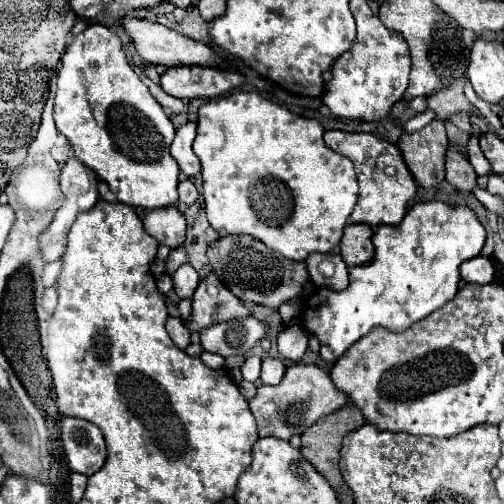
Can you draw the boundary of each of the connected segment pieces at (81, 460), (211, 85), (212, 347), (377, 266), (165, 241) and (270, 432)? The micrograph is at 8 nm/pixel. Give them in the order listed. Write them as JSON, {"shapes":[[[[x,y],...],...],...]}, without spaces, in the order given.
{"shapes":[[[[63,417],[61,439],[71,471],[93,475],[103,467],[107,451],[105,451],[103,433],[97,425],[85,419]]],[[[171,67],[161,77],[165,93],[179,99],[215,99],[229,89],[239,87],[245,81],[243,75],[215,69],[215,67]]],[[[245,317],[211,325],[207,329],[201,329],[199,335],[205,351],[229,357],[245,355],[259,339],[269,337],[269,329],[255,317]]],[[[443,201],[415,203],[403,217],[399,225],[381,225],[373,235],[375,257],[369,265],[349,269],[349,287],[335,293],[331,289],[317,289],[305,299],[301,311],[301,325],[319,337],[321,357],[325,361],[337,361],[357,339],[367,335],[373,327],[381,325],[389,331],[401,333],[409,329],[411,323],[425,319],[435,309],[443,307],[457,293],[459,285],[459,265],[481,253],[485,245],[485,227],[479,223],[477,215],[467,205],[449,205]]],[[[173,205],[171,209],[153,209],[143,217],[145,231],[169,249],[177,249],[185,241],[183,213]]],[[[291,365],[287,367],[287,373],[279,385],[257,387],[255,397],[249,401],[249,407],[257,419],[259,437],[277,437],[289,441],[293,435],[303,435],[303,431],[309,429],[319,417],[337,411],[347,401],[347,393],[335,387],[325,369],[317,365]]]]}

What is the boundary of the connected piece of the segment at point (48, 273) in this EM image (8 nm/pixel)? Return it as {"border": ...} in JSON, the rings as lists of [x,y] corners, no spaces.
{"border":[[[53,261],[53,263],[49,263],[49,265],[45,267],[45,271],[43,271],[43,281],[45,281],[47,287],[51,287],[51,283],[57,281],[57,275],[59,275],[59,271],[61,271],[61,265],[63,265],[63,261]]]}

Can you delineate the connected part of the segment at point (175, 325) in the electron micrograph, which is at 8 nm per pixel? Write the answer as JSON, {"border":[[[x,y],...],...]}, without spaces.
{"border":[[[169,317],[167,319],[167,325],[165,325],[169,337],[173,339],[173,343],[179,347],[179,349],[187,349],[187,345],[191,343],[191,333],[189,329],[185,327],[185,323],[181,319],[175,319],[175,317]]]}

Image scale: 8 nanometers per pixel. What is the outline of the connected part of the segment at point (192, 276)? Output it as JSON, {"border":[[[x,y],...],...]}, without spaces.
{"border":[[[185,263],[181,265],[175,273],[173,273],[173,291],[181,297],[181,299],[191,299],[195,289],[199,285],[199,275],[195,273],[195,269]]]}

